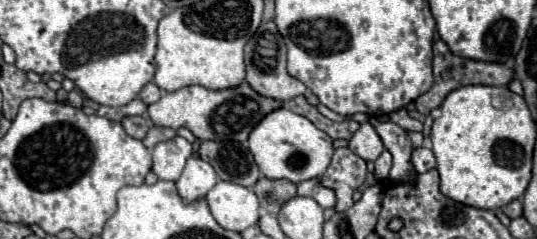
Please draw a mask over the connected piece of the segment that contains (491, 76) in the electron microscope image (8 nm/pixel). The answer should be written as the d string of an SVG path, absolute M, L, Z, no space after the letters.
M437 40L433 44L433 76L435 76L435 82L431 86L429 92L421 94L417 100L415 100L415 106L417 106L417 112L419 114L429 114L433 108L441 106L441 102L445 100L445 96L449 92L453 92L455 88L461 88L461 86L467 86L467 84L489 84L489 86L507 86L513 72L503 66L503 64L489 64L489 62L477 62L477 60L469 60L469 58L459 58L455 54L451 54L451 50L441 42Z

